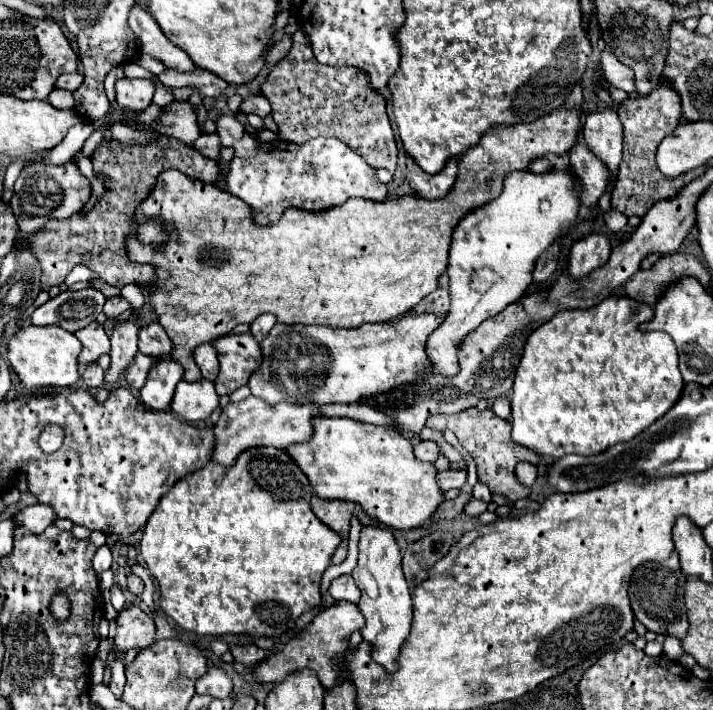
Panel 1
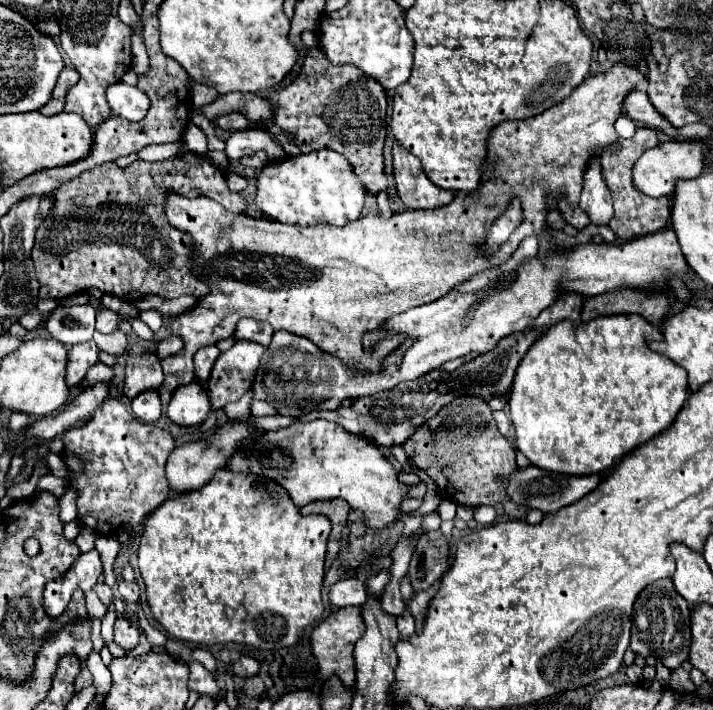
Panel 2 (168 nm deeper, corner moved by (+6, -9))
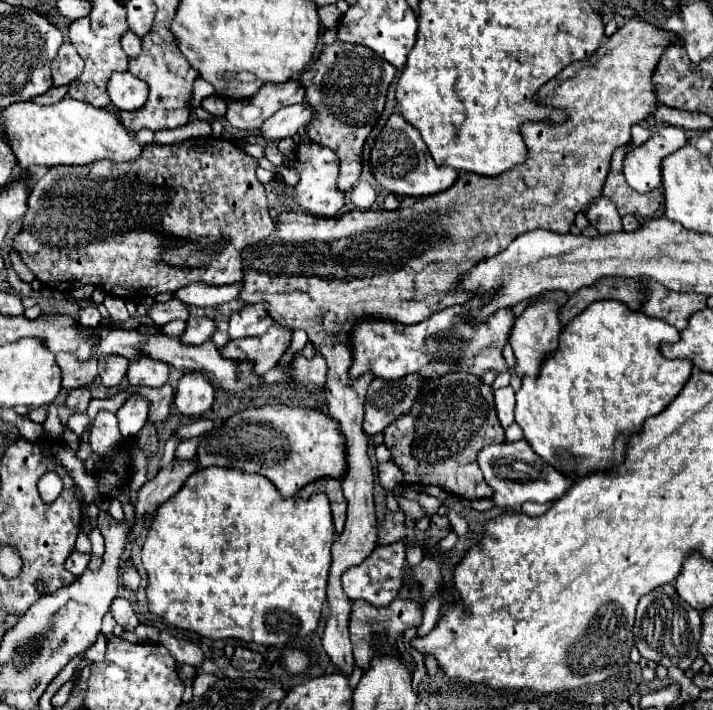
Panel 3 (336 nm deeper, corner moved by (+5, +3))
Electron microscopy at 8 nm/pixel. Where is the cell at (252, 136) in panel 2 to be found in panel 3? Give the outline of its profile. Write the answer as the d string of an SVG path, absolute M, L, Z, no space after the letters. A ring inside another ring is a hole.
M308 104L286 106L260 126L260 136L264 140L272 140L272 142L290 138L298 132L300 126L308 124L312 118L314 118L314 110Z

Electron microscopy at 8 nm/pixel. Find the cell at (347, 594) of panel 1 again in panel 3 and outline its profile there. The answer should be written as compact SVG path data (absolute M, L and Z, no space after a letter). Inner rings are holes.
M402 539L378 546L358 568L350 568L350 572L342 574L342 588L350 600L366 600L374 606L386 606L398 596L398 588L402 588L404 580L404 562L406 562L406 546Z

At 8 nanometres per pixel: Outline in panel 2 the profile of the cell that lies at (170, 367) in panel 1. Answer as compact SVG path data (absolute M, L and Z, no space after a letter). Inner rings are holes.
M157 390L141 392L137 398L131 400L133 416L145 424L153 424L161 418L161 400L157 396Z

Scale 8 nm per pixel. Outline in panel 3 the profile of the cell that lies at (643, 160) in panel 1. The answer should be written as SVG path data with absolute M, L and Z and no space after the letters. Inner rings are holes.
M630 144L614 150L612 162L610 162L610 172L608 172L602 192L616 204L620 216L632 214L636 218L652 218L662 206L662 190L656 188L652 192L638 194L626 184L626 180L622 176L622 162L624 162L624 156L628 154L628 150L630 150Z

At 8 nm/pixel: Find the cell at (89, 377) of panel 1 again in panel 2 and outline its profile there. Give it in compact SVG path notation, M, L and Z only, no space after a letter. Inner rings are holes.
M97 362L93 368L89 368L87 376L85 376L85 382L87 386L93 386L93 384L99 384L99 382L113 382L115 378L115 370L111 366L105 366L103 362Z

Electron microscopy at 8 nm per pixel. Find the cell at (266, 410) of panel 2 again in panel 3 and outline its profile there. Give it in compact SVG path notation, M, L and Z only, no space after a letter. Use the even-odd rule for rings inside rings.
M408 378L402 380L372 380L366 404L364 404L364 424L362 430L368 436L382 432L398 416L410 412L414 396L408 394ZM410 398L410 400L408 400Z

